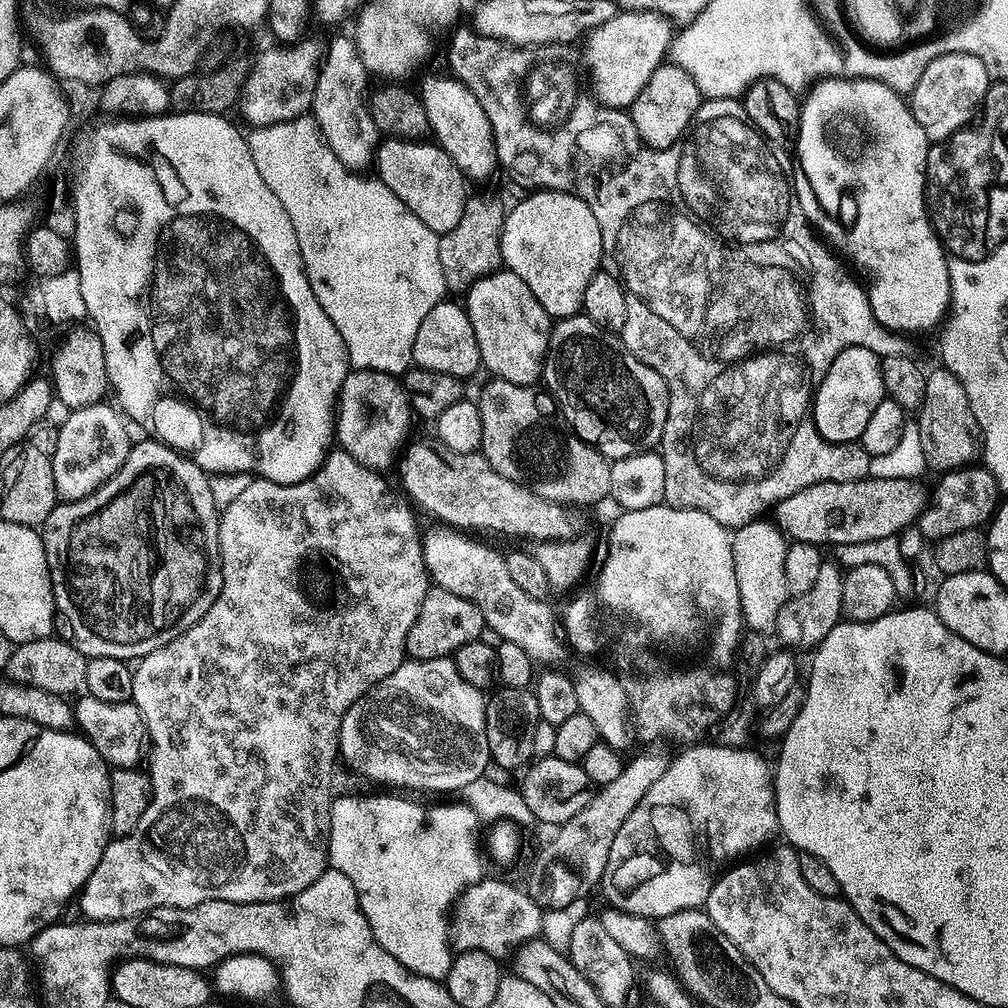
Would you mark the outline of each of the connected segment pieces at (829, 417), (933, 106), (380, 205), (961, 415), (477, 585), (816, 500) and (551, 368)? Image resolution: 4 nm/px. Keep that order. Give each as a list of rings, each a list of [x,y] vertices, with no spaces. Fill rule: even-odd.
[[[844,348],[823,369],[824,377],[821,380],[819,377],[814,388],[811,411],[812,421],[816,423],[816,429],[818,434],[822,434],[822,438],[826,438],[831,444],[854,444],[859,441],[862,430],[866,430],[866,422],[870,422],[874,409],[878,407],[878,402],[886,399],[880,361],[881,357],[865,348]]]
[[[950,53],[930,62],[910,93],[912,113],[918,126],[922,126],[922,130],[928,135],[929,141],[947,140],[961,128],[969,127],[988,92],[989,83],[986,66],[973,54]]]
[[[305,114],[290,121],[278,122],[276,125],[253,127],[247,133],[246,139],[250,154],[254,158],[254,166],[258,166],[258,170],[262,174],[262,182],[266,182],[266,186],[270,186],[272,193],[278,194],[278,202],[282,202],[286,214],[290,214],[290,222],[294,226],[294,234],[298,238],[298,250],[302,254],[302,262],[306,270],[306,278],[310,282],[310,290],[314,290],[314,298],[318,298],[318,306],[322,306],[322,310],[326,310],[330,322],[334,322],[338,334],[342,334],[342,342],[348,351],[349,365],[353,369],[371,368],[388,372],[397,378],[403,377],[412,364],[414,334],[418,334],[418,326],[422,326],[422,318],[426,318],[426,314],[430,314],[430,310],[434,310],[434,306],[446,296],[448,283],[442,274],[442,261],[438,258],[440,236],[434,230],[430,230],[430,226],[426,226],[426,222],[422,222],[422,218],[418,218],[418,214],[414,214],[410,210],[410,206],[406,206],[406,202],[402,202],[402,198],[398,198],[398,194],[394,194],[394,190],[390,190],[390,186],[383,184],[379,178],[351,172],[346,166],[342,166],[342,162],[338,162],[334,150],[330,150],[330,146],[324,141],[320,127],[316,125],[316,121],[312,119],[311,115]]]
[[[937,366],[933,372],[927,373],[924,405],[918,409],[920,441],[925,465],[929,469],[937,468],[937,473],[952,472],[956,468],[967,468],[972,459],[982,452],[980,426],[970,408],[970,398],[966,398],[966,390],[962,390],[962,382],[954,378],[954,374],[946,367]]]
[[[437,528],[424,534],[424,565],[431,581],[452,594],[474,602],[483,616],[485,627],[494,630],[500,640],[517,643],[535,663],[556,666],[566,656],[566,646],[558,636],[558,620],[545,600],[523,592],[507,573],[505,555],[486,544],[466,538],[452,528]],[[557,624],[557,628],[556,628]]]
[[[865,478],[855,482],[826,482],[825,484],[815,484],[806,490],[798,490],[798,494],[790,494],[782,503],[777,504],[774,509],[775,521],[779,527],[792,540],[810,542],[817,546],[833,544],[861,544],[870,540],[887,540],[895,537],[904,531],[905,528],[915,525],[924,509],[930,503],[929,489],[924,489],[920,485],[919,479],[907,480],[906,478],[886,478],[877,480],[875,478]]]
[[[577,314],[557,319],[548,336],[548,353],[544,355],[542,384],[552,391],[569,429],[588,444],[595,444],[609,462],[630,454],[651,452],[659,445],[666,426],[668,388],[655,382],[655,373],[633,352],[624,347],[624,341],[615,332],[608,332],[587,316]]]

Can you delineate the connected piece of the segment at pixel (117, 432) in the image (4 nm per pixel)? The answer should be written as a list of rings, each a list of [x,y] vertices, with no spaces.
[[[91,404],[85,408],[73,408],[67,413],[68,417],[56,436],[56,445],[50,448],[54,486],[61,501],[86,498],[107,482],[122,466],[122,462],[126,462],[126,454],[133,444],[126,438],[121,413],[109,404]]]

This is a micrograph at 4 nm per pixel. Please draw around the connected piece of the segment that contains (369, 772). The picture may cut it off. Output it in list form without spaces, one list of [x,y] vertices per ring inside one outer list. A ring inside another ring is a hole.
[[[455,659],[405,660],[394,673],[379,680],[346,710],[340,723],[338,756],[354,771],[376,784],[393,784],[393,789],[422,788],[426,792],[460,792],[484,771],[492,760],[486,742],[486,696],[458,674]]]

